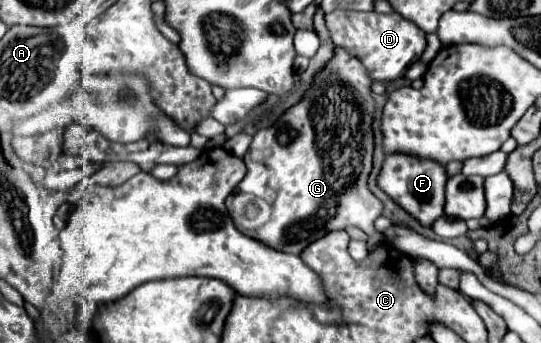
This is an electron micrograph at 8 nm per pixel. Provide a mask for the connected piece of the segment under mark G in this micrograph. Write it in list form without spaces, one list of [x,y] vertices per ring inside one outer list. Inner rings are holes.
[[[336,47],[336,57],[316,75],[316,81],[304,99],[288,109],[276,125],[254,135],[252,145],[244,155],[248,173],[226,199],[228,213],[240,233],[290,255],[300,255],[302,249],[316,239],[346,227],[358,227],[368,235],[366,245],[370,253],[378,249],[378,245],[384,245],[384,235],[374,227],[374,221],[382,211],[382,203],[366,187],[374,149],[374,99],[370,95],[370,85],[372,81],[362,63],[344,49]]]

